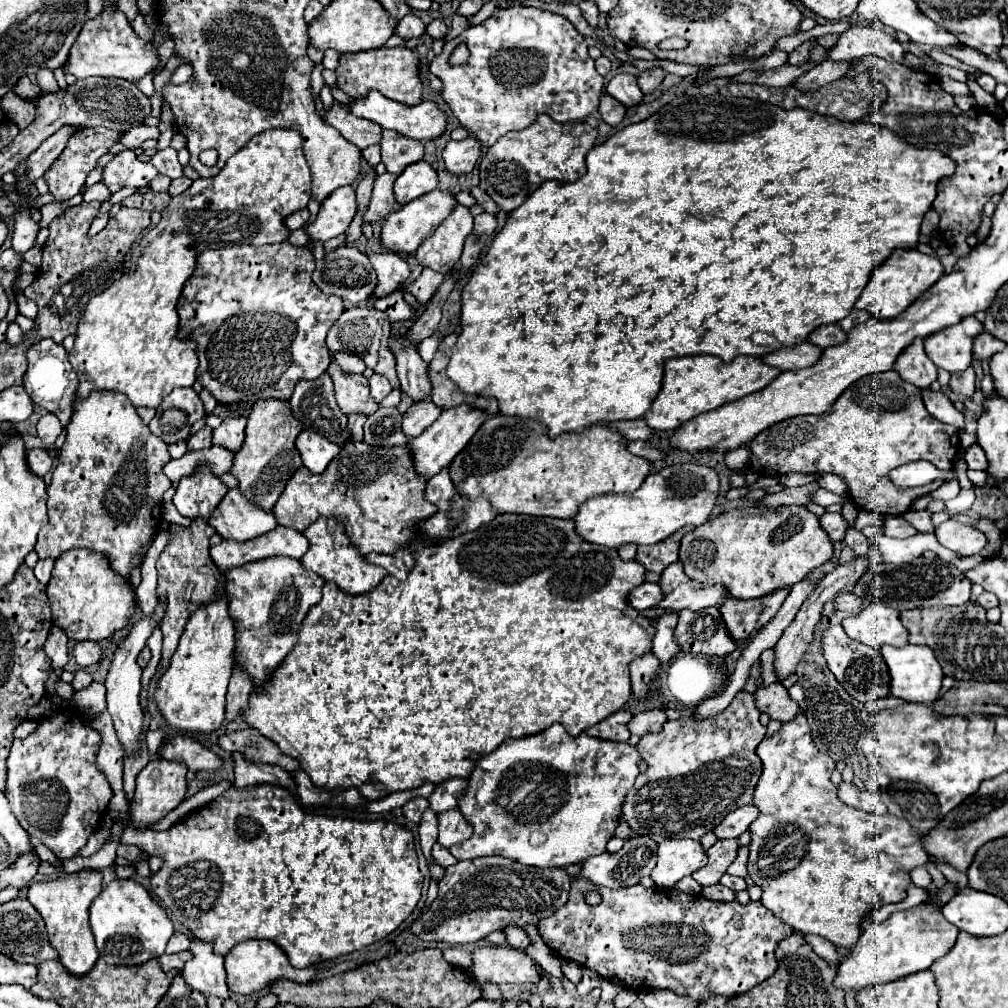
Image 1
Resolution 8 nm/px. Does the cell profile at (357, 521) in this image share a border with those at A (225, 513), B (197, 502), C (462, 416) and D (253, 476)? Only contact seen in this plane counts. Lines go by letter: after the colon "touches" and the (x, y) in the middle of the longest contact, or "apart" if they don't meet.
A: touches (275, 517)
B: apart
C: touches (412, 464)
D: touches (285, 486)

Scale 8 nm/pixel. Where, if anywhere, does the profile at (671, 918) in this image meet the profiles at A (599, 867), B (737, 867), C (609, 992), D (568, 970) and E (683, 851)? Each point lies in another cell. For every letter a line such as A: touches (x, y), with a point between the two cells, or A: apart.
A: touches (605, 886)
B: apart
C: touches (617, 979)
D: touches (574, 961)
E: touches (663, 888)

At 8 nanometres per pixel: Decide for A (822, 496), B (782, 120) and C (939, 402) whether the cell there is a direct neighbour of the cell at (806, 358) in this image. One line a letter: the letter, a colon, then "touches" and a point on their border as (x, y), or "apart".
A: apart
B: touches (782, 347)
C: apart

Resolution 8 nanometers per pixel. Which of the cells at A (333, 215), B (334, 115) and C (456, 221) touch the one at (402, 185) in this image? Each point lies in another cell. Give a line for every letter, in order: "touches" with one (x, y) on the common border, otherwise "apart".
A: apart
B: apart
C: apart

